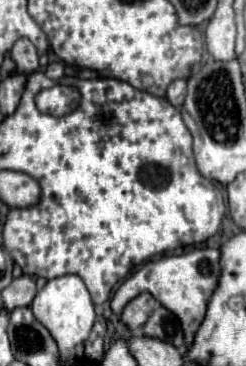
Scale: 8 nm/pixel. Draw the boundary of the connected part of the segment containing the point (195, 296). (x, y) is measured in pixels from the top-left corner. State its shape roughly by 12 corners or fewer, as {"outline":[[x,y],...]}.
{"outline":[[219,250],[149,260],[111,300],[119,314],[149,292],[189,350],[219,280]]}

